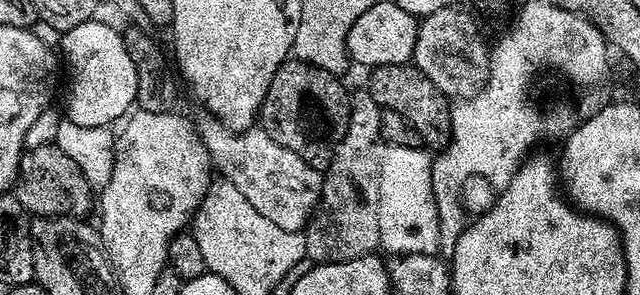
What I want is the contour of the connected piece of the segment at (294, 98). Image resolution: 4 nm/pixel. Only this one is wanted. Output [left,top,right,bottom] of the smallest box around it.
[259,57,351,169]

